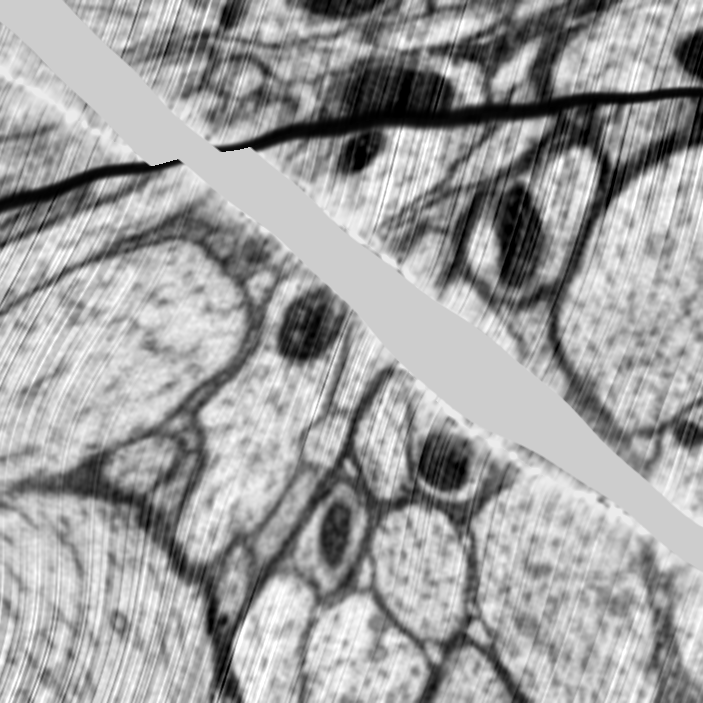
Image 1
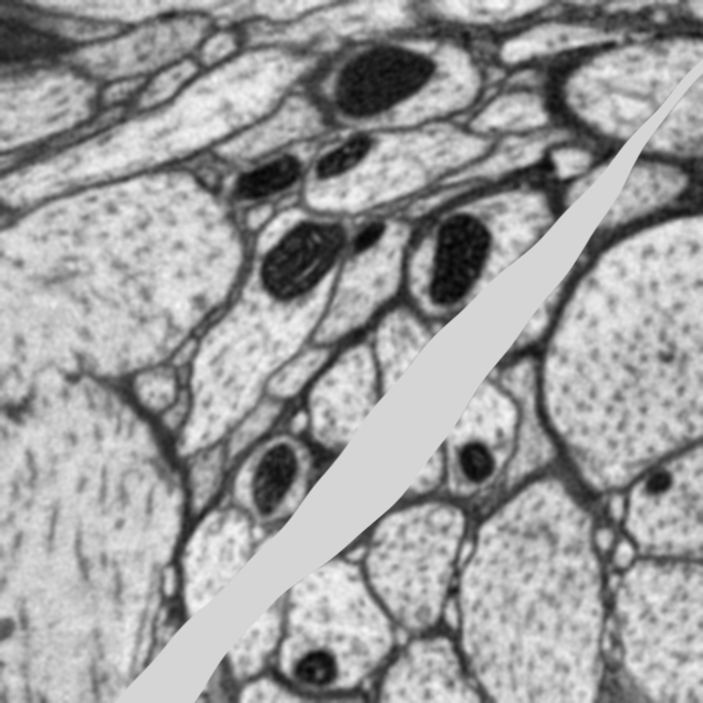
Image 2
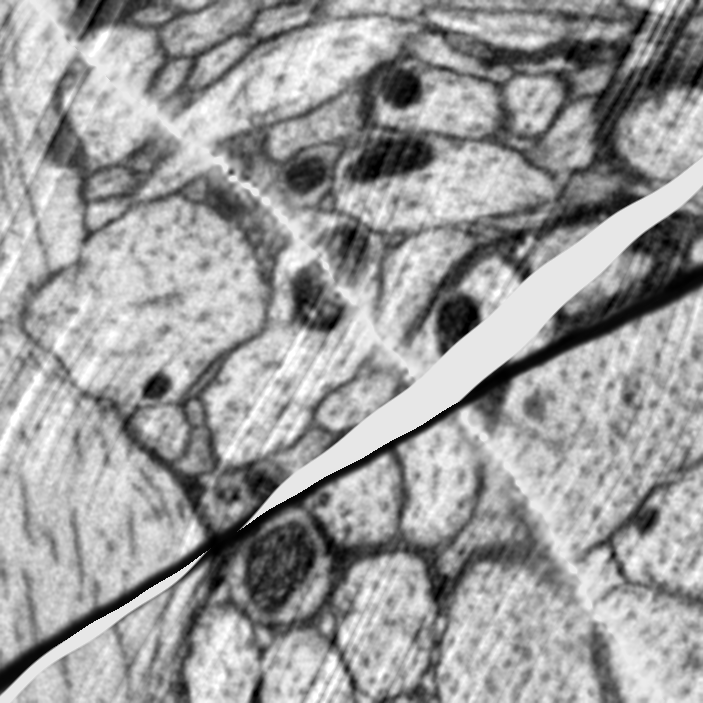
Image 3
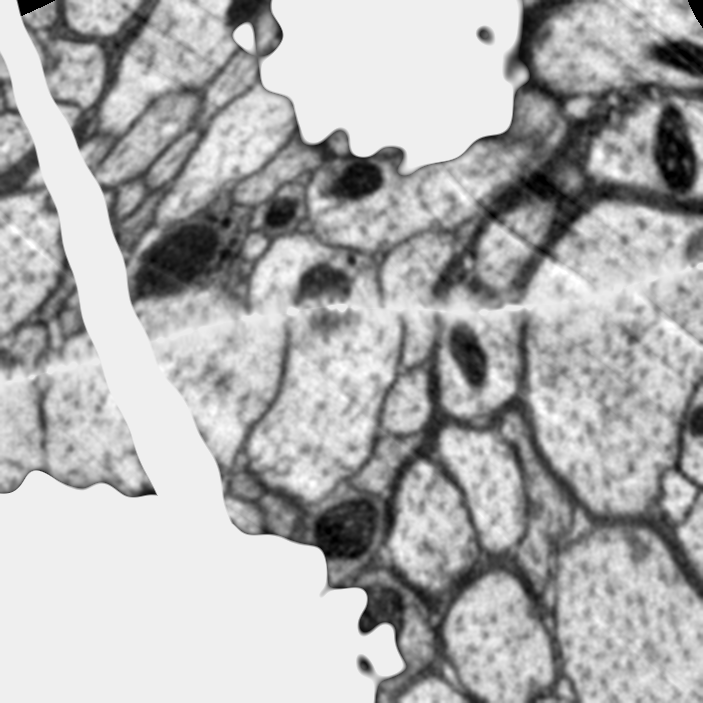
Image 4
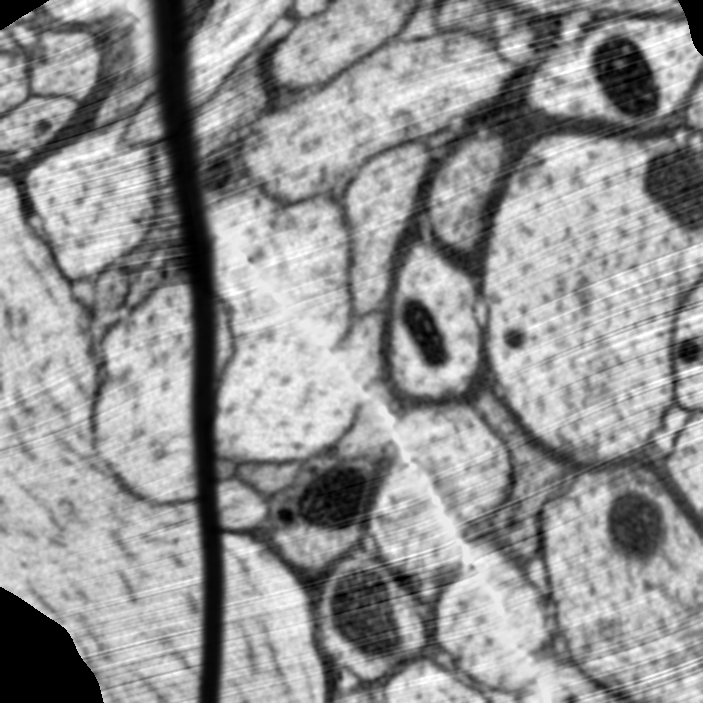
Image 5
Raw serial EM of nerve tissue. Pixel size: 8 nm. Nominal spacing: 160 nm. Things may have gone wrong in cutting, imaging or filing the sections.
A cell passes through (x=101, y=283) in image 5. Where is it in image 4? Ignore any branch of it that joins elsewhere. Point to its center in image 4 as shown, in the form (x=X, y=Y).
(x=32, y=341)

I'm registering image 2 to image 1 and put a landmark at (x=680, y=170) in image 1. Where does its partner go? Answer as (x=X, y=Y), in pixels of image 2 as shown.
(x=682, y=218)

